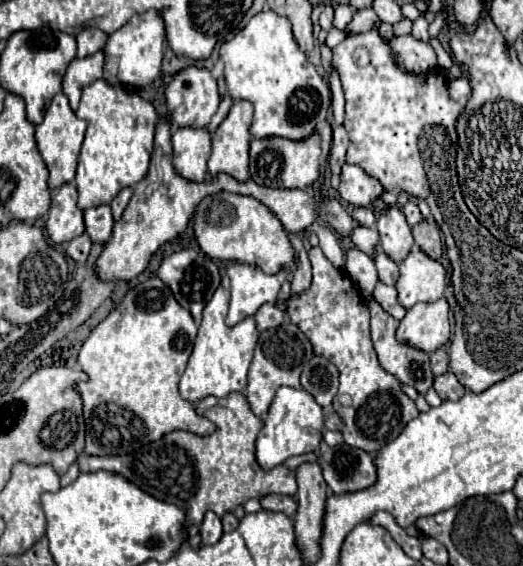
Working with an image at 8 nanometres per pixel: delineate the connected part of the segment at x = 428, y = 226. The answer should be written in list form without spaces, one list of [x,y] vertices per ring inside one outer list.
[[[421,220],[417,226],[413,226],[413,236],[415,236],[415,244],[431,258],[439,260],[443,246],[441,246],[441,232],[437,228],[437,224],[429,222],[429,220]]]

